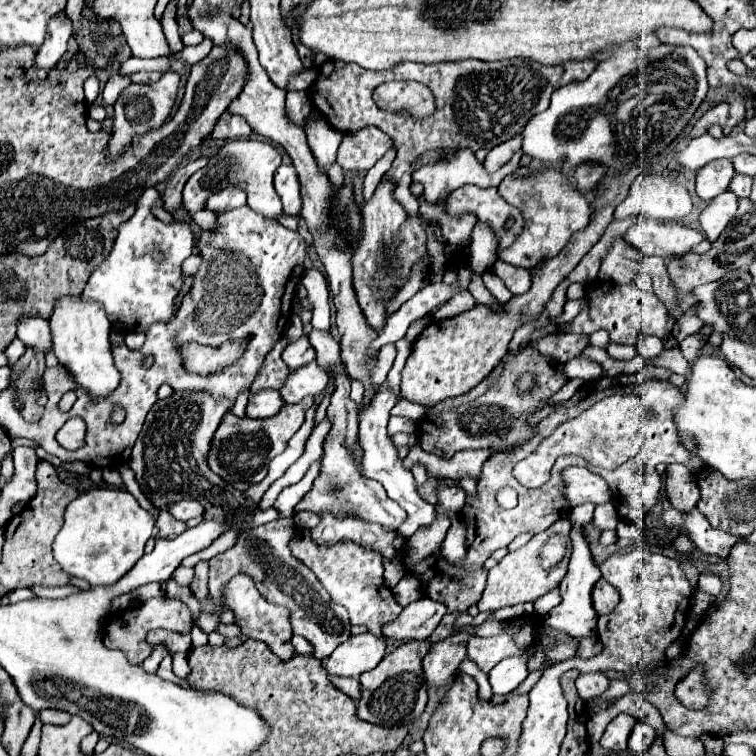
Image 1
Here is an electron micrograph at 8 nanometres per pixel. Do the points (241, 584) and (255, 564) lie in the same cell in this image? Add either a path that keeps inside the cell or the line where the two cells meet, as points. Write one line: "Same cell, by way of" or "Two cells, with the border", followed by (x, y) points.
Two cells, with the border (223, 609), (222, 587), (234, 575), (244, 572), (253, 578), (257, 590), (269, 602), (286, 606), (290, 610), (290, 623), (294, 635)

